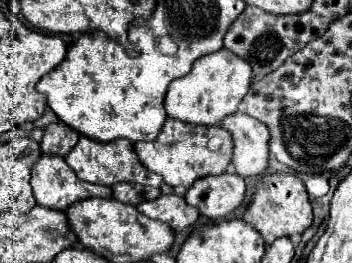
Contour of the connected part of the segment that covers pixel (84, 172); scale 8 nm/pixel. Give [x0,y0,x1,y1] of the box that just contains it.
[66,138,163,187]

